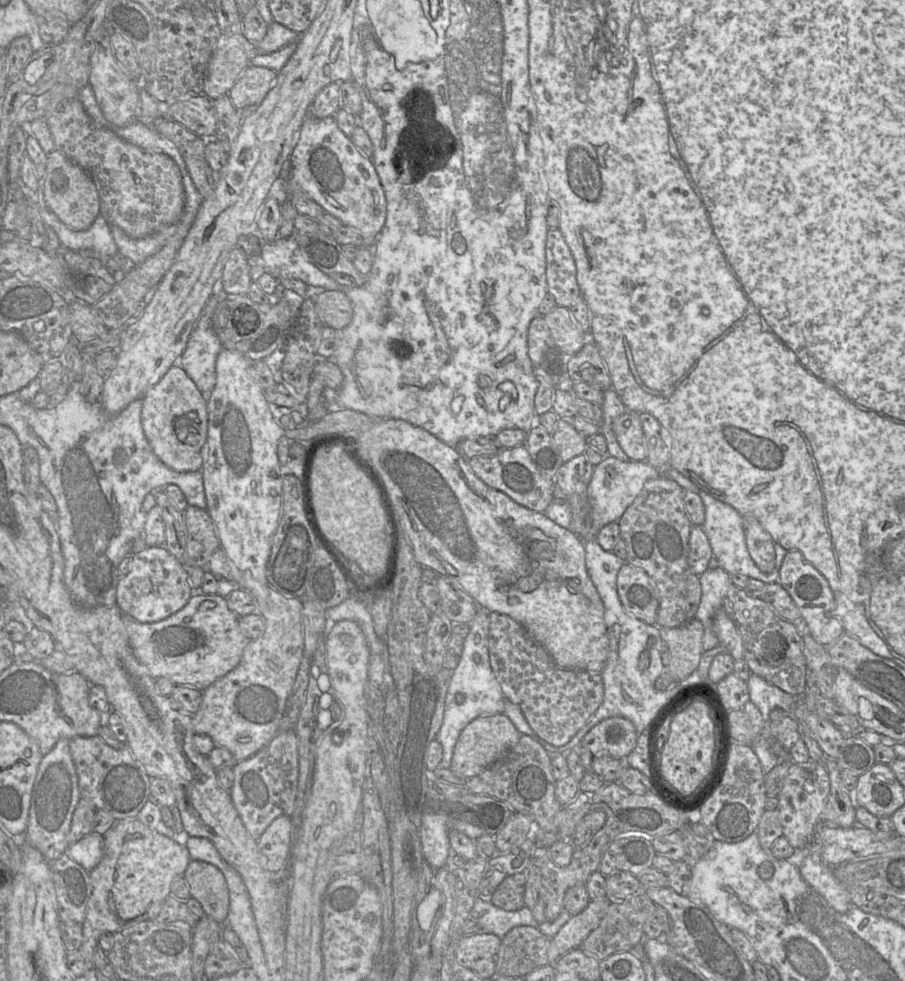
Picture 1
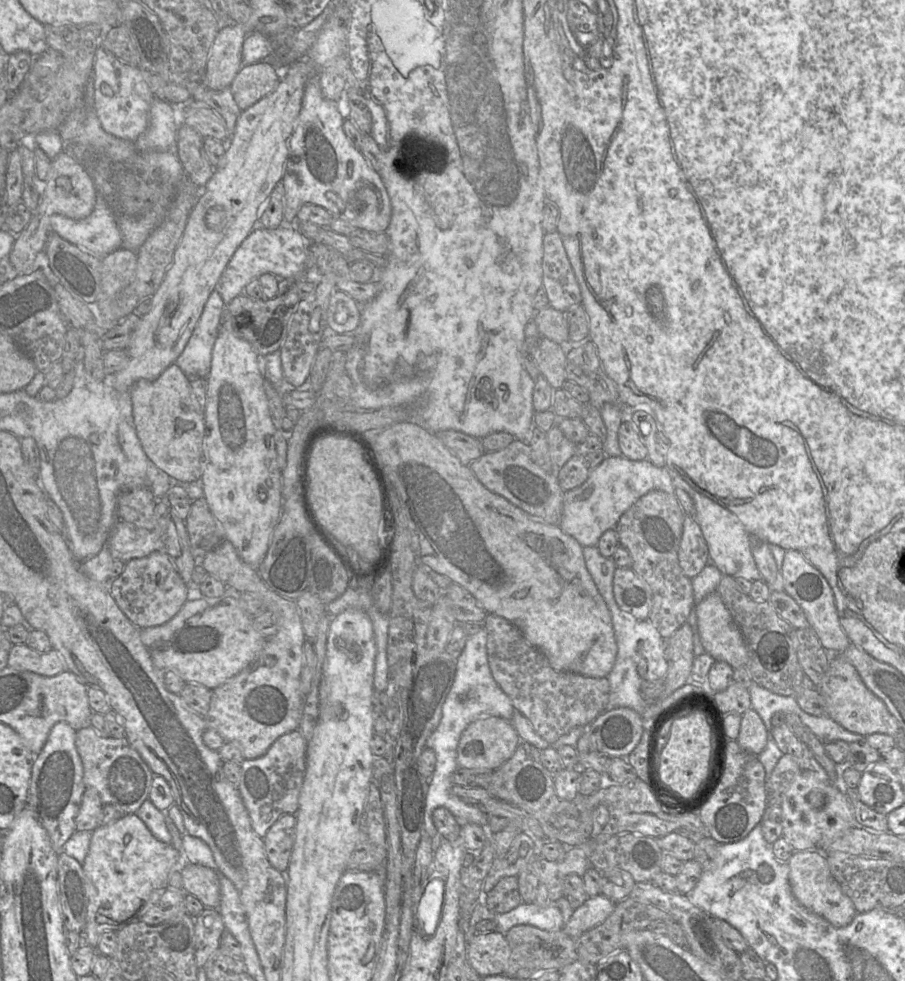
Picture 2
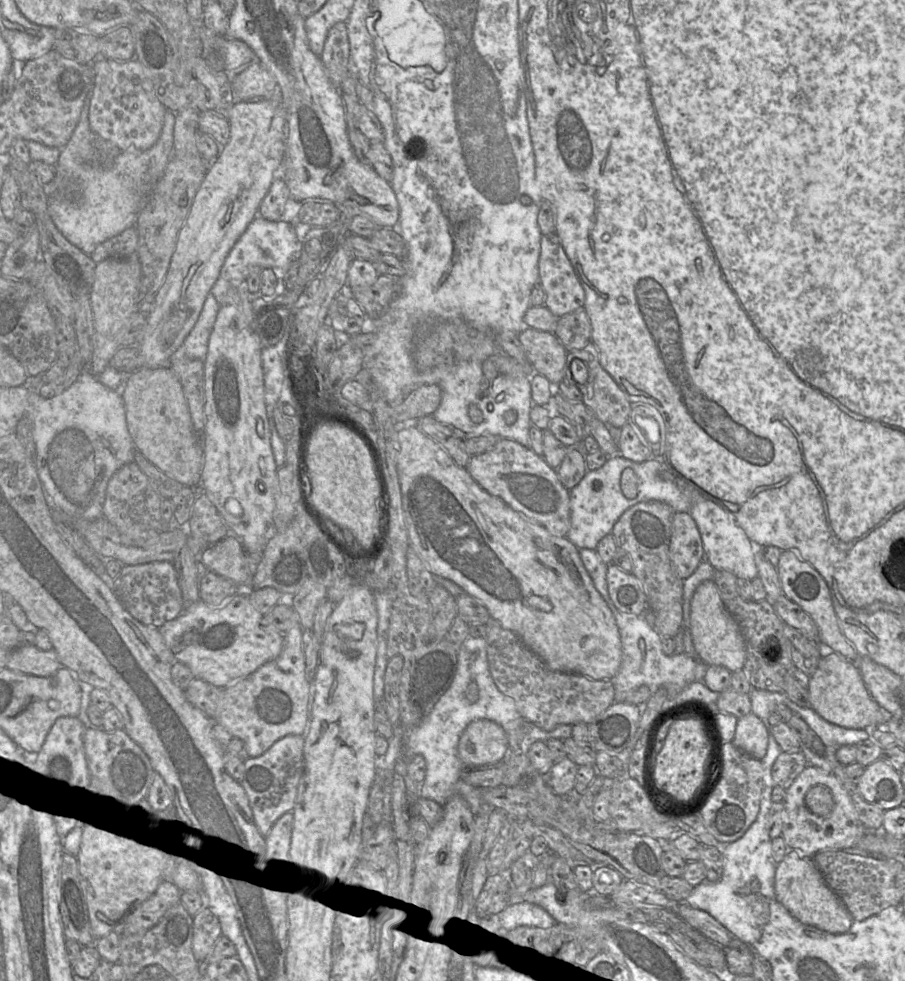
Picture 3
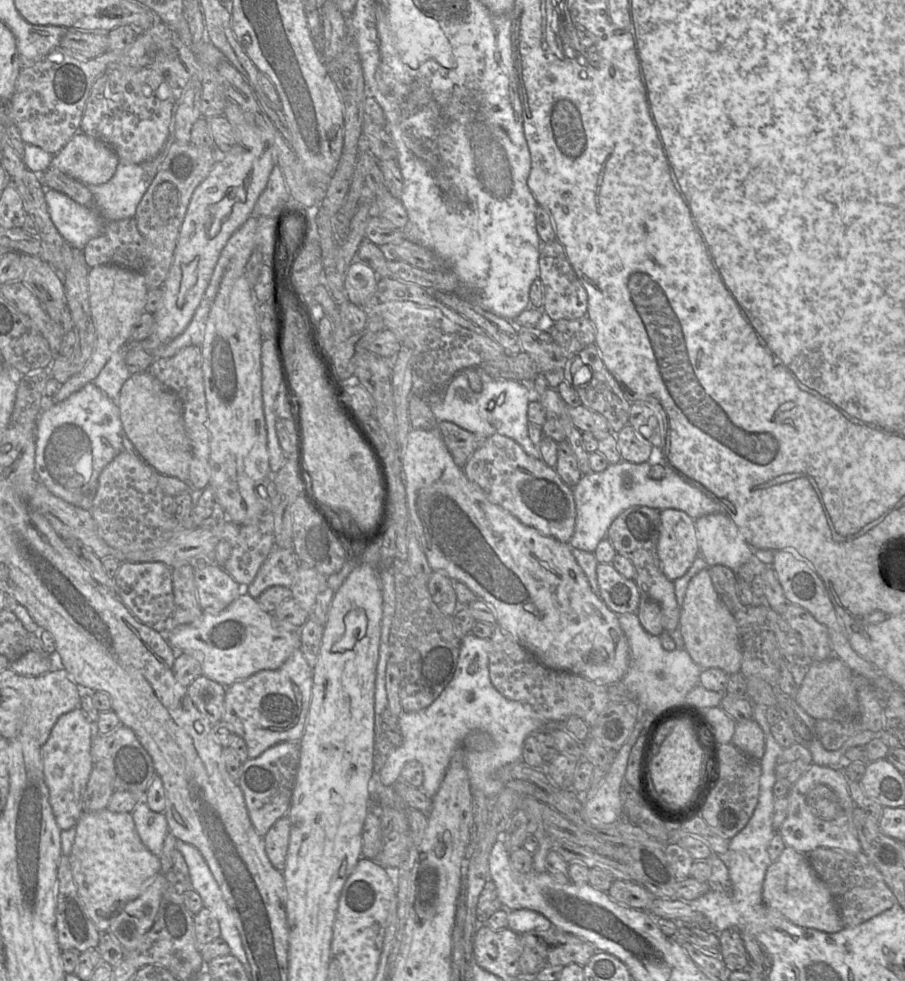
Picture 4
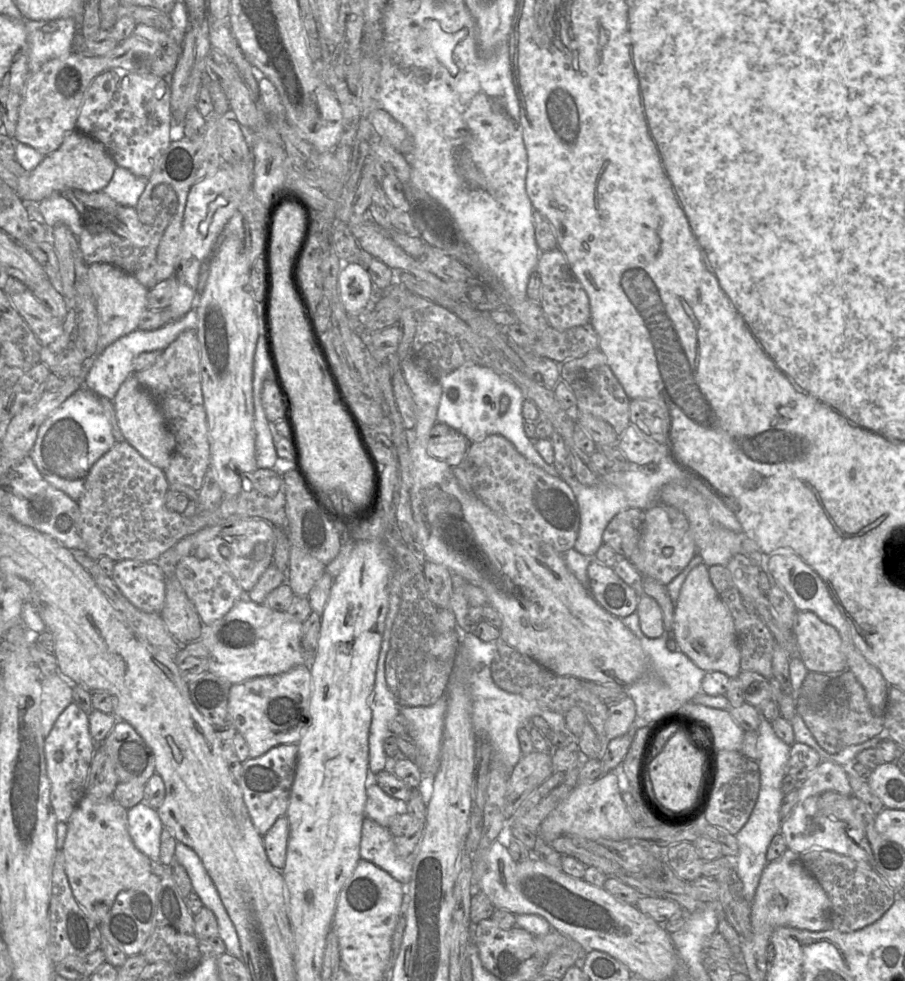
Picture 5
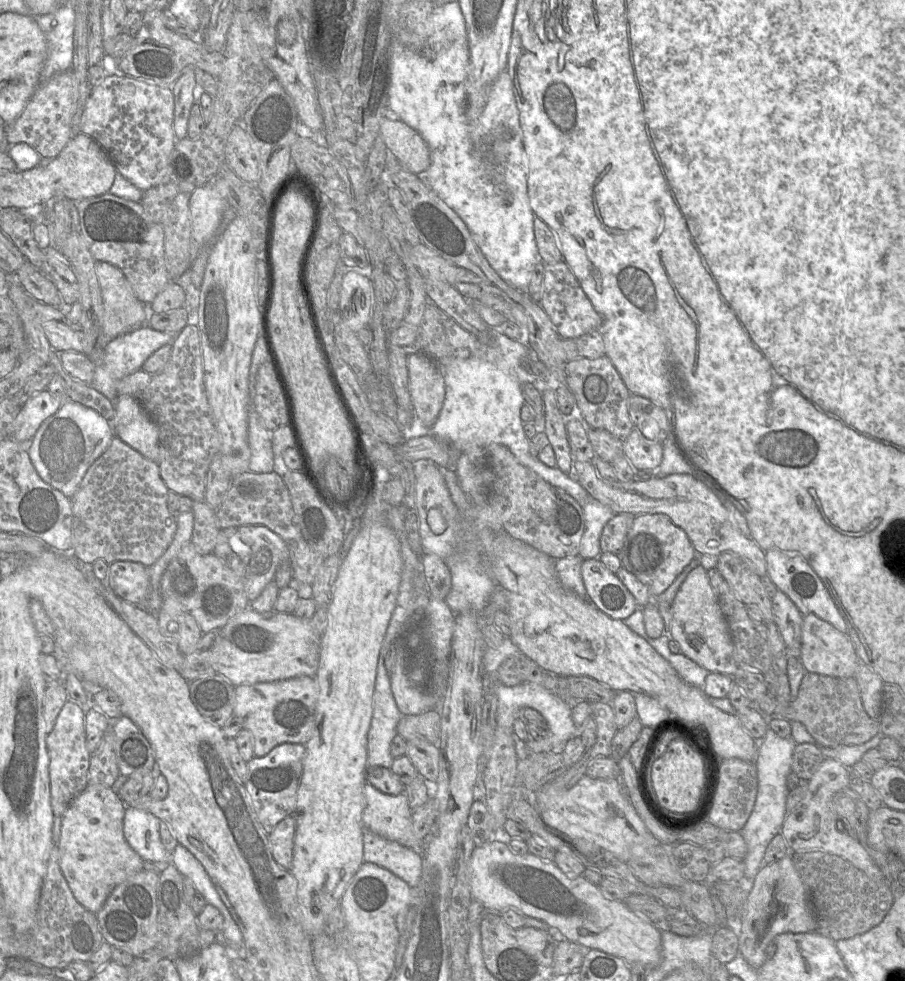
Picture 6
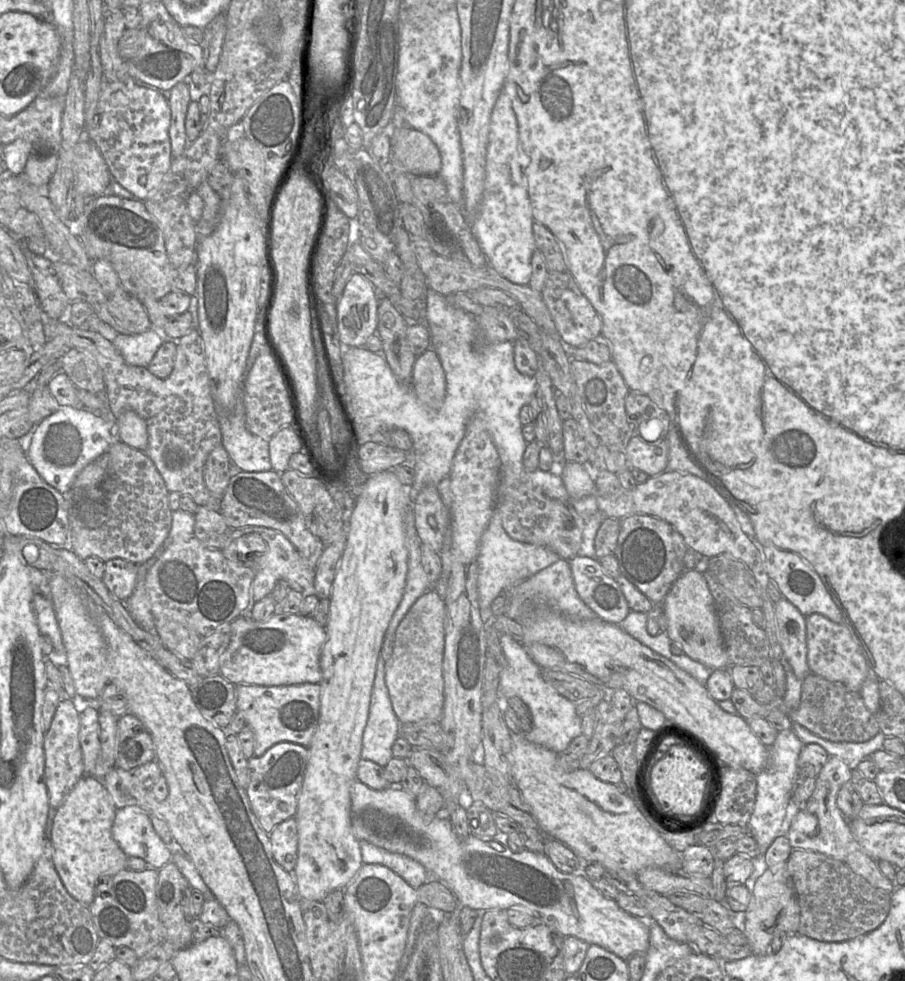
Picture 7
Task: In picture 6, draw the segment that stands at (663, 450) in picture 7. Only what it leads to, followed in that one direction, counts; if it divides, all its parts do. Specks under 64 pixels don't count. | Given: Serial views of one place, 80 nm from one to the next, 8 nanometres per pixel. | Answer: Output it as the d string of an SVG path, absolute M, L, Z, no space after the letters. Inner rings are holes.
M633 429L623 442L624 455L635 470L657 470L663 458L663 443L646 439Z

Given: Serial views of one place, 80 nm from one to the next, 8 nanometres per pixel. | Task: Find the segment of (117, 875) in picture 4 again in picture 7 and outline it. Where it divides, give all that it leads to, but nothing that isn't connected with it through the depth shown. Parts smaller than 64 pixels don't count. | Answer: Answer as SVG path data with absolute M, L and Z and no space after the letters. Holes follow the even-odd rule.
M84 775L76 783L56 814L52 826L53 862L67 892L77 901L89 906L95 886L105 877L127 869L127 855L112 836L117 808L102 780Z

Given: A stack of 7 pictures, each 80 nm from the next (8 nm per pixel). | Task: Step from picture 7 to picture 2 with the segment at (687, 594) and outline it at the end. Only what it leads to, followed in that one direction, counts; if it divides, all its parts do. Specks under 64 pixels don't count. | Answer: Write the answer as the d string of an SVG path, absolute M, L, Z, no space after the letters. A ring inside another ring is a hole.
M717 592L707 595L696 606L700 641L705 653L724 661L733 669L747 663L744 638Z

